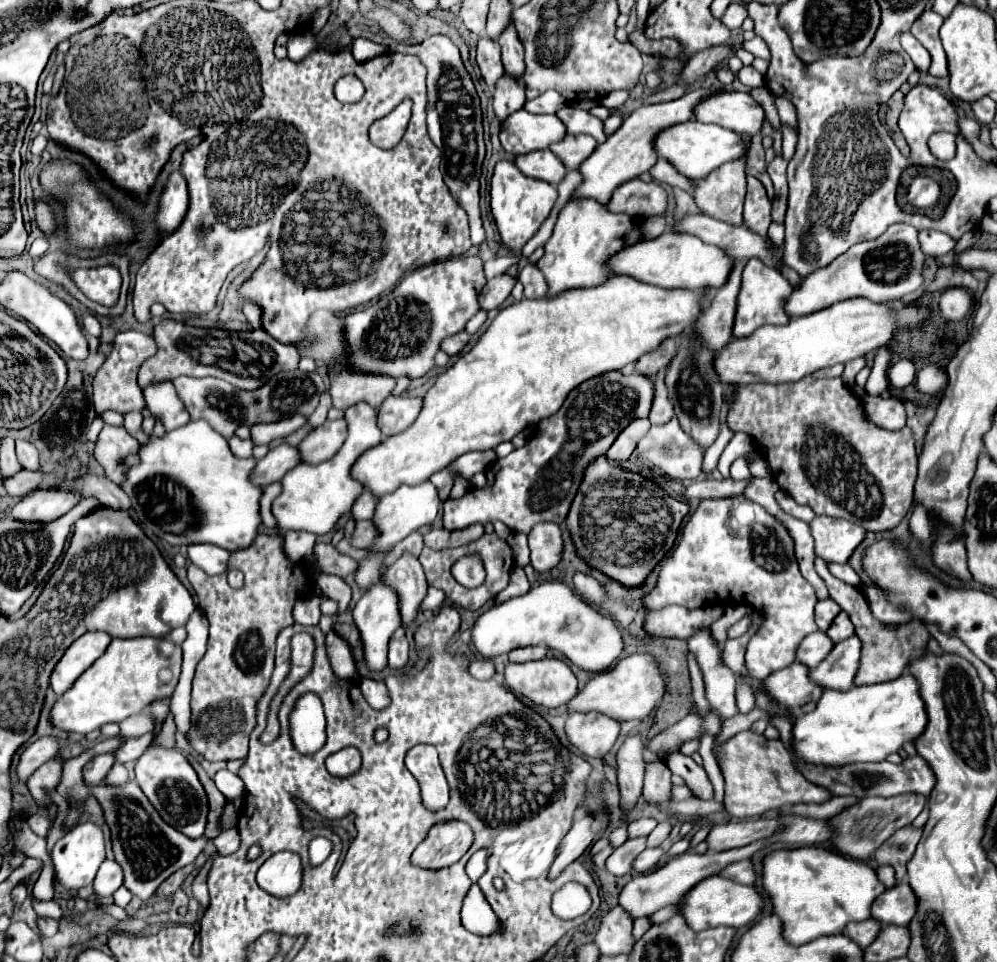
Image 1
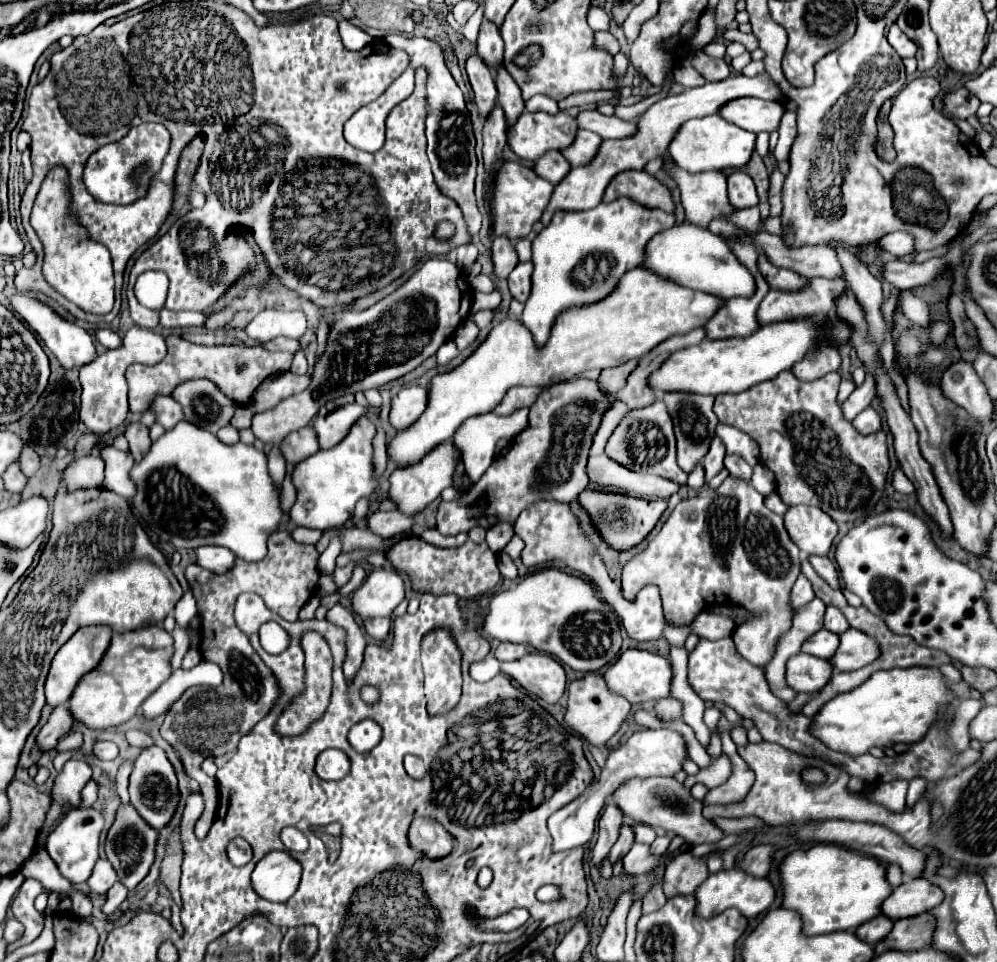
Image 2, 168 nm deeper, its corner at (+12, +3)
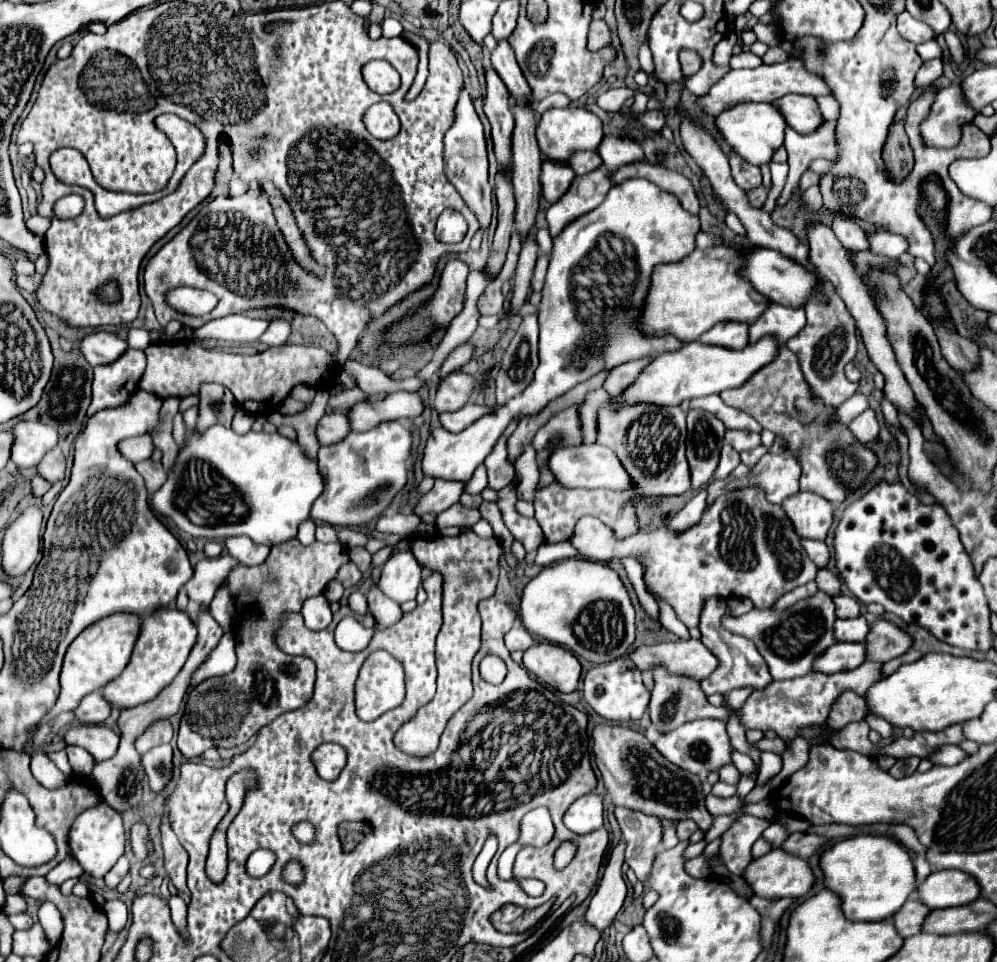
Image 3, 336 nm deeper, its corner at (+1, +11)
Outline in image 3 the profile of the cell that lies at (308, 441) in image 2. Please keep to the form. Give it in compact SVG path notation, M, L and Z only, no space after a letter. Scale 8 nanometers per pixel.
M343 412L325 414L325 416L319 420L319 426L317 426L317 438L319 438L321 444L339 442L339 440L343 440L349 432L351 432L349 416L343 414Z

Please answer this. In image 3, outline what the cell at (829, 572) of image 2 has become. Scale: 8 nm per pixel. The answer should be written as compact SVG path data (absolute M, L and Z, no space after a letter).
M801 540L801 546L805 548L807 556L817 564L817 568L823 568L829 562L829 548L819 540Z

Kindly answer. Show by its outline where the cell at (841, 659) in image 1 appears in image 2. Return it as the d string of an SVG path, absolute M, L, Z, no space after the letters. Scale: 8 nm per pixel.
M848 628L844 634L840 634L840 646L836 654L828 660L834 670L838 672L848 672L848 670L858 670L872 660L876 660L878 648L872 638L868 638L864 632Z

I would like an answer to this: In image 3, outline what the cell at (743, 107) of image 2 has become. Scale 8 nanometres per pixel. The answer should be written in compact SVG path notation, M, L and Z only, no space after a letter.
M787 94L783 100L777 100L779 108L783 108L783 116L787 116L787 124L799 134L811 134L823 126L825 118L819 112L819 104L813 96Z

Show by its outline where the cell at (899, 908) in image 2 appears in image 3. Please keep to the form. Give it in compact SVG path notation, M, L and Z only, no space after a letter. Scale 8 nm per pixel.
M939 870L929 874L929 878L919 884L917 888L917 898L923 896L923 904L931 904L931 908L953 908L953 906L965 906L973 900L977 900L981 896L981 886L977 884L977 880L961 870Z

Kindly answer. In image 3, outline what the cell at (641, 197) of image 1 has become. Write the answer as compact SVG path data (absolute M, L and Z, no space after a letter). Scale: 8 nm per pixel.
M639 162L639 164L627 164L627 168L619 168L619 170L611 172L611 176L609 176L611 184L621 184L627 178L647 178L647 180L655 182L659 188L675 194L687 212L699 214L699 208L701 208L699 198L693 190L691 182L683 174L661 168L661 166L653 166L649 162Z

